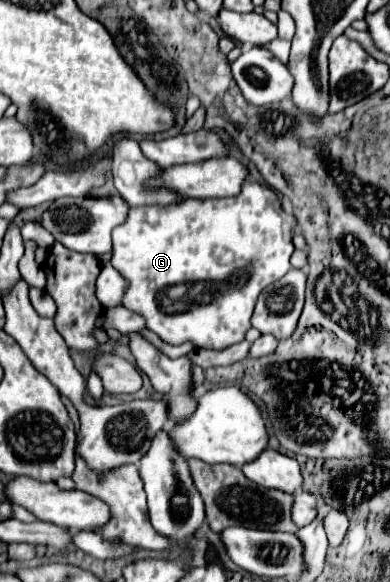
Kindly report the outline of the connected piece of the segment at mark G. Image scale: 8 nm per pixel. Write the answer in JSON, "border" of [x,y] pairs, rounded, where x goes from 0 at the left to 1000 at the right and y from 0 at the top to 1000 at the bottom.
{"border":[[[633,308],[613,328],[613,335],[603,338],[572,338],[572,342],[474,342],[469,349],[449,349],[449,352],[372,352],[372,356],[336,356],[331,369],[321,376],[315,387],[305,387],[290,397],[290,442],[285,452],[290,459],[310,469],[310,476],[326,483],[326,497],[321,497],[321,510],[315,510],[315,524],[372,545],[377,552],[377,565],[397,569],[413,582],[428,582],[428,589],[474,589],[474,586],[495,586],[500,596],[510,600],[577,600],[597,589],[613,589],[628,582],[628,572],[644,562],[644,538],[654,527],[654,517],[664,510],[664,503],[700,483],[721,479],[741,462],[741,442],[751,435],[751,390],[762,387],[756,373],[731,366],[721,359],[721,345],[705,332],[659,332],[659,314],[644,314],[644,308]]]}

